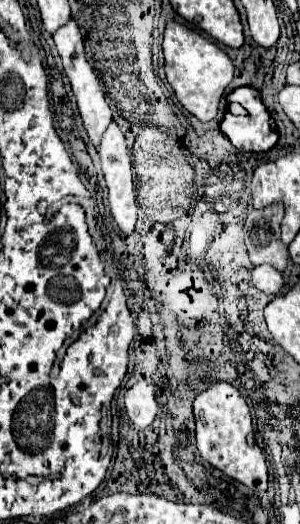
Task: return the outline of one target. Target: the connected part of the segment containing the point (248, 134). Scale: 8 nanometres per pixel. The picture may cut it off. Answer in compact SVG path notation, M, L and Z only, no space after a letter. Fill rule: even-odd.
M239 87L227 95L227 101L237 101L245 107L245 117L225 113L221 121L221 131L239 151L269 151L279 141L275 121L271 119L267 107L263 105L259 91L253 87Z

